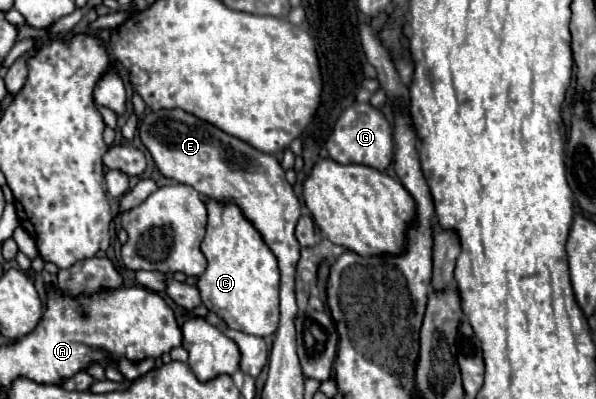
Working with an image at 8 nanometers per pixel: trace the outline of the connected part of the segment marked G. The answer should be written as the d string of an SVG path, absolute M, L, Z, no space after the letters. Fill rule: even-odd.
M356 102L350 106L338 120L326 142L328 156L338 164L364 164L384 172L394 158L394 142L392 142L392 126L384 118L384 114L370 104Z

